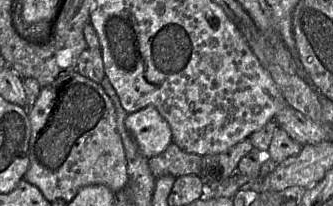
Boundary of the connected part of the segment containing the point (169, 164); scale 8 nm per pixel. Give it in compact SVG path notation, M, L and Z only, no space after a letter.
M171 143L161 154L149 159L149 167L156 179L172 175L176 178L201 173L203 156L187 153Z

